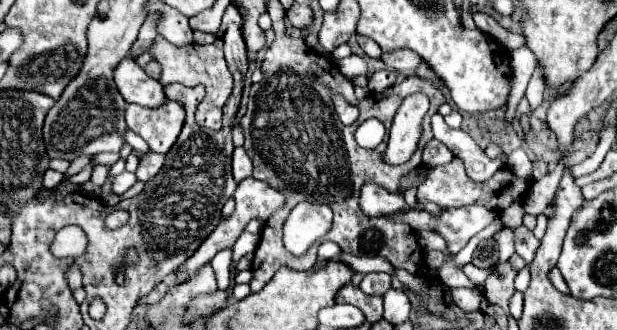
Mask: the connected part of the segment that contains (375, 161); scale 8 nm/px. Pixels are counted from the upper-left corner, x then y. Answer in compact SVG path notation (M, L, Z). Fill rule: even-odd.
M278 30L276 40L266 50L260 68L264 72L264 82L252 84L248 110L240 120L242 132L246 136L244 150L254 162L252 176L280 190L286 196L286 206L278 210L278 214L272 214L272 218L262 228L260 244L254 252L256 258L252 262L250 290L262 290L262 286L274 276L274 272L280 266L292 266L296 270L308 270L314 266L318 246L312 246L304 256L294 256L288 254L288 250L282 244L282 224L288 218L290 208L304 200L322 202L332 208L334 224L328 232L328 240L336 242L342 248L342 252L354 256L380 254L388 258L394 268L406 268L412 274L418 274L422 270L422 274L426 276L428 270L424 266L424 252L418 244L416 232L410 226L398 222L368 218L360 210L358 200L364 182L373 180L389 192L395 193L399 190L401 178L416 166L420 166L422 150L426 142L433 138L432 114L438 112L438 108L446 102L442 90L436 88L430 80L408 76L406 80L394 84L390 90L366 96L358 120L366 120L368 116L394 116L402 100L414 92L426 92L426 96L430 98L430 108L423 119L423 133L412 160L400 166L390 166L382 158L386 146L378 146L374 150L360 148L352 136L354 126L344 126L338 120L332 96L340 94L354 106L358 106L358 100L354 98L352 80L342 76L332 60L316 54L302 38L290 38L284 34L284 30Z

